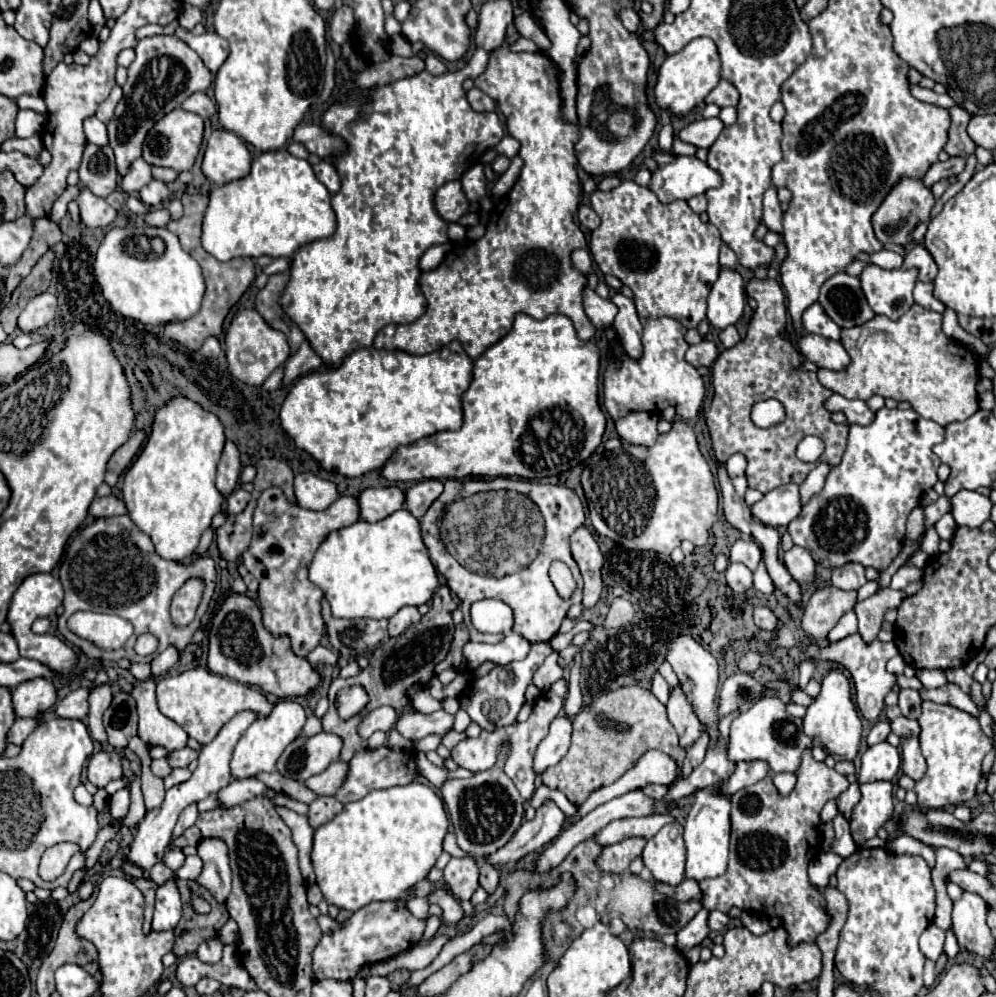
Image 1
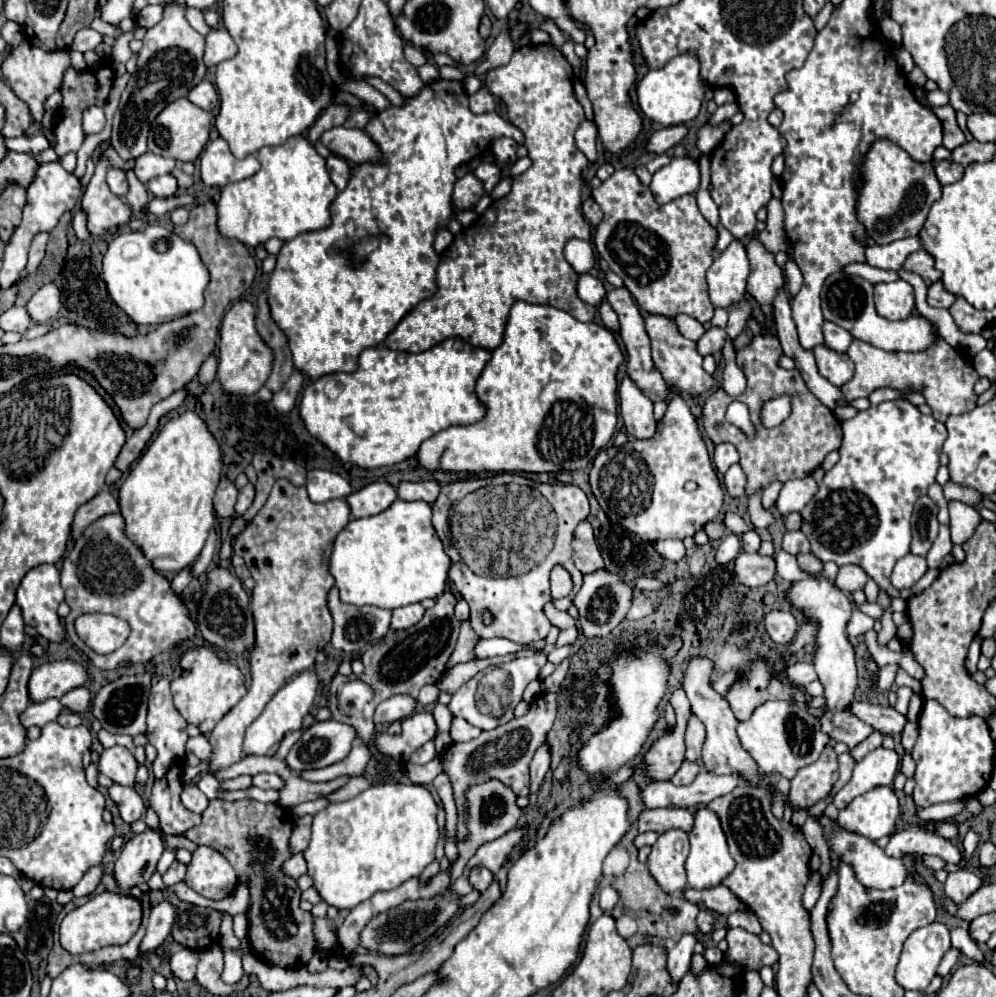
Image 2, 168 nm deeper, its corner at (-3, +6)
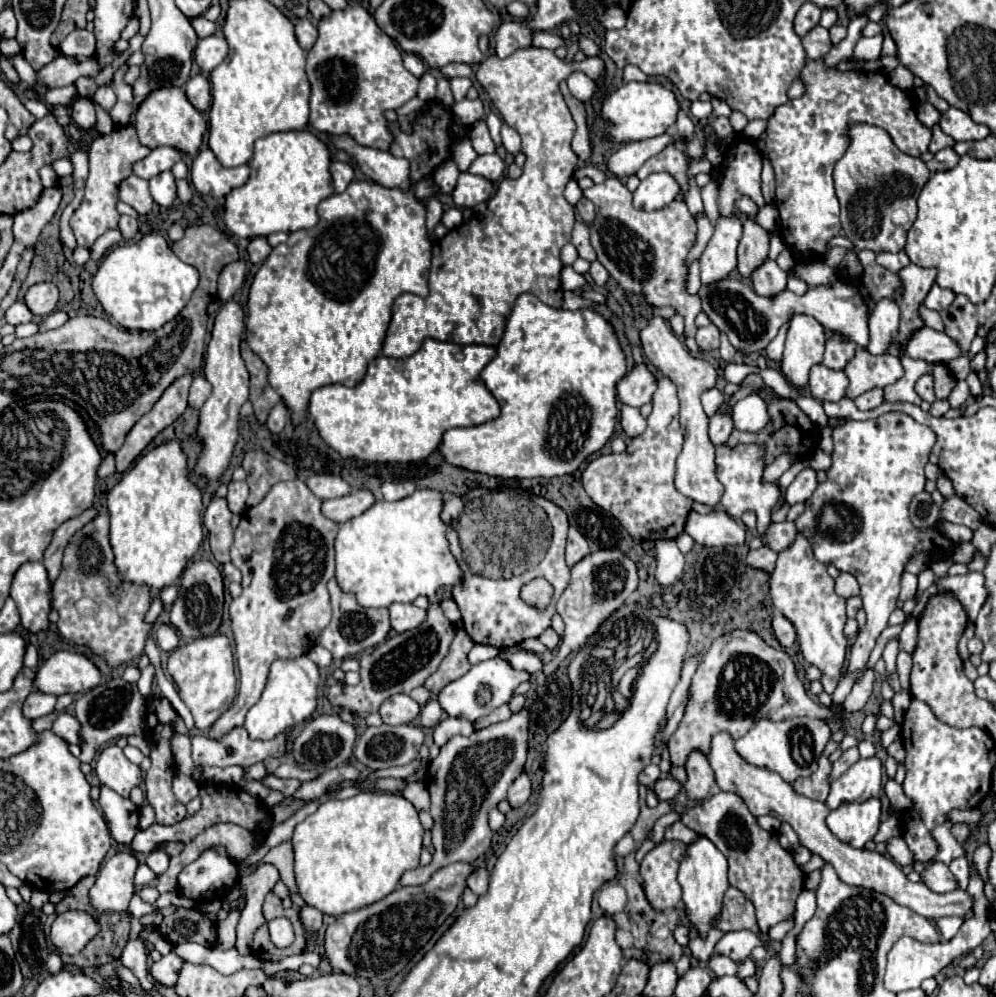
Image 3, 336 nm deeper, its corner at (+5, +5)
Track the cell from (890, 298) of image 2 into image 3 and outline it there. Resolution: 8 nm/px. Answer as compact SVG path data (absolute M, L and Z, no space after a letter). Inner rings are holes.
M881 298L875 302L875 308L869 314L871 342L869 342L867 350L871 354L875 354L875 356L883 354L885 348L897 338L899 320L901 320L901 310L895 300Z

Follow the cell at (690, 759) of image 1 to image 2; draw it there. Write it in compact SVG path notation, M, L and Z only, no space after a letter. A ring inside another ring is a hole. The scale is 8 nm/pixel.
M685 761L683 765L681 765L681 769L671 777L671 783L673 785L689 785L689 783L693 783L693 779L697 777L697 773L699 773L699 763L689 763L689 761Z

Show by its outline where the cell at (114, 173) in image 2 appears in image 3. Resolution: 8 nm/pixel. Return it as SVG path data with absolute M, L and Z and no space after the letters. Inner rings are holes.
M131 174L129 178L125 178L121 182L121 186L119 186L119 200L123 200L129 206L133 206L139 214L147 214L153 208L153 198L149 194L147 180L137 178L135 174Z

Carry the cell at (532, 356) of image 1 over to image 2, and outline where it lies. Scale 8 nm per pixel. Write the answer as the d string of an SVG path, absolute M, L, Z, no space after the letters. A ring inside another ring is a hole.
M517 301L511 307L509 313L509 321L507 321L507 329L505 329L505 337L503 343L493 351L487 367L483 369L481 377L477 379L477 395L479 399L487 405L487 415L485 419L473 423L473 425L457 425L457 427L449 427L439 431L437 435L433 435L431 439L427 439L417 457L419 463L425 469L441 469L441 471L467 471L467 473L479 473L479 471L493 471L493 473L557 473L557 471L575 471L575 469L585 469L595 455L607 447L607 443L611 441L613 433L615 433L615 425L617 425L617 371L619 365L623 363L623 353L613 337L613 333L607 327L601 327L593 321L577 321L575 317L571 317L569 313L555 309L551 305L535 305L535 303L527 303L527 301Z

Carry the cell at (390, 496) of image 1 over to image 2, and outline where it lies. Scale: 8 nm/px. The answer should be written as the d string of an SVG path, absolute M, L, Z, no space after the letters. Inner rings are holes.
M381 481L381 483L369 483L367 487L351 493L347 497L347 503L349 503L351 515L355 519L361 519L361 517L371 517L385 511L395 499L397 499L395 489L389 483Z

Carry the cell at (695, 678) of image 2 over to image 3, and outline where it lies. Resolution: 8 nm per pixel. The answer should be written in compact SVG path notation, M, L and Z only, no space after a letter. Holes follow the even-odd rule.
M719 732L713 736L707 760L715 772L715 782L721 790L739 794L755 816L769 814L773 818L779 818L781 822L789 822L793 826L793 830L797 832L801 844L807 846L813 854L819 854L825 862L829 862L835 868L837 876L845 884L861 886L861 888L869 888L869 890L887 894L897 904L907 906L925 918L943 918L943 916L965 918L965 914L973 908L973 896L969 896L967 890L959 888L959 890L953 890L947 894L937 894L937 892L929 890L923 882L919 882L919 884L911 882L899 864L895 864L891 858L885 858L877 850L853 848L853 846L841 842L837 836L833 836L833 832L825 824L829 808L823 802L817 802L817 800L811 800L811 798L805 798L805 796L793 792L791 784L787 784L779 774L773 774L771 770L755 768L755 766L747 764L735 752L733 738L729 732Z

